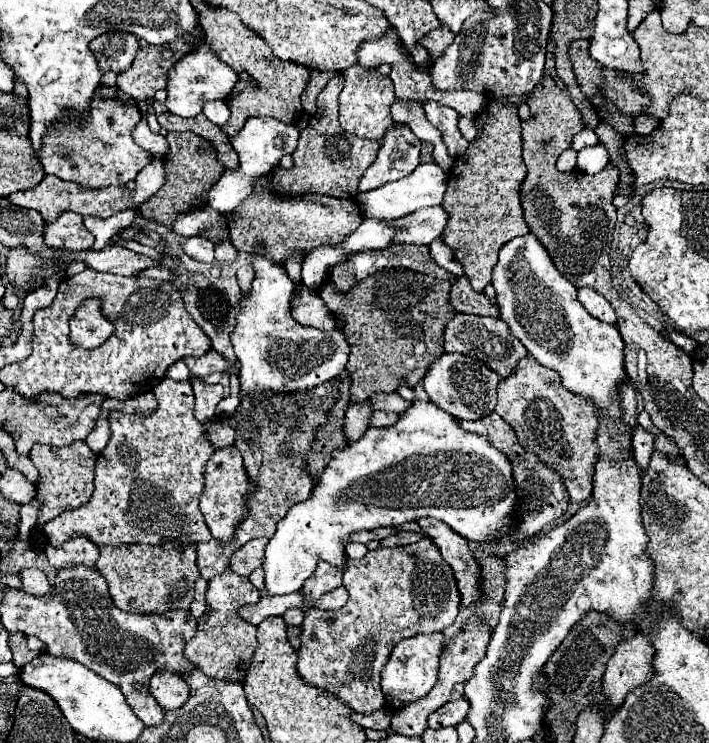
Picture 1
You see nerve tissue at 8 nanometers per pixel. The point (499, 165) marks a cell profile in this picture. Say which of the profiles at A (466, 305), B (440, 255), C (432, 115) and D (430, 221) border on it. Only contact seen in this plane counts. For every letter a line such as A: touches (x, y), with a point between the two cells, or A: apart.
A: touches (470, 285)
B: touches (454, 256)
C: touches (464, 152)
D: touches (447, 217)

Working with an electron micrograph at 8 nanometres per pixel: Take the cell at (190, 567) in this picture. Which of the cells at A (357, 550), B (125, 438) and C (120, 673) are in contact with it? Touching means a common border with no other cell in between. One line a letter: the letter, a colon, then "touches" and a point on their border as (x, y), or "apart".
A: apart
B: touches (146, 544)
C: touches (131, 611)

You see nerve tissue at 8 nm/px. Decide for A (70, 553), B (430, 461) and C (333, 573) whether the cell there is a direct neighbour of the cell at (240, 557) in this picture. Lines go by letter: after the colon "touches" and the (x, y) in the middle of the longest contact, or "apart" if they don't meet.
A: apart
B: touches (264, 552)
C: apart

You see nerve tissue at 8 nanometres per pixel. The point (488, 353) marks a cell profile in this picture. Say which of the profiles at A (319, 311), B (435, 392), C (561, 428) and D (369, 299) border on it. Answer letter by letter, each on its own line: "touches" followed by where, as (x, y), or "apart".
A: apart
B: touches (477, 360)
C: touches (514, 366)
D: touches (443, 332)

